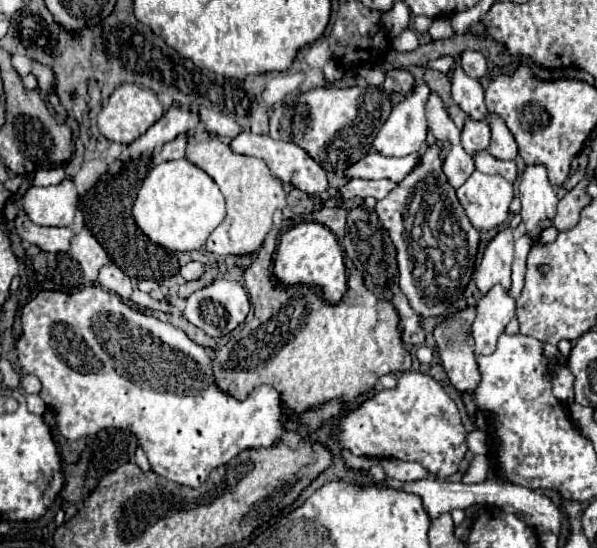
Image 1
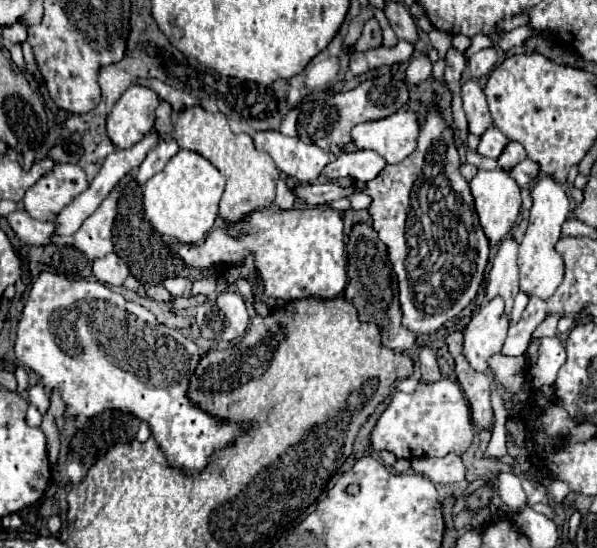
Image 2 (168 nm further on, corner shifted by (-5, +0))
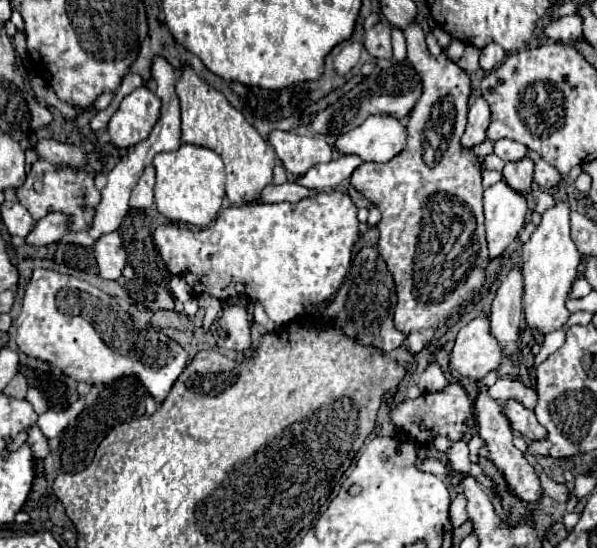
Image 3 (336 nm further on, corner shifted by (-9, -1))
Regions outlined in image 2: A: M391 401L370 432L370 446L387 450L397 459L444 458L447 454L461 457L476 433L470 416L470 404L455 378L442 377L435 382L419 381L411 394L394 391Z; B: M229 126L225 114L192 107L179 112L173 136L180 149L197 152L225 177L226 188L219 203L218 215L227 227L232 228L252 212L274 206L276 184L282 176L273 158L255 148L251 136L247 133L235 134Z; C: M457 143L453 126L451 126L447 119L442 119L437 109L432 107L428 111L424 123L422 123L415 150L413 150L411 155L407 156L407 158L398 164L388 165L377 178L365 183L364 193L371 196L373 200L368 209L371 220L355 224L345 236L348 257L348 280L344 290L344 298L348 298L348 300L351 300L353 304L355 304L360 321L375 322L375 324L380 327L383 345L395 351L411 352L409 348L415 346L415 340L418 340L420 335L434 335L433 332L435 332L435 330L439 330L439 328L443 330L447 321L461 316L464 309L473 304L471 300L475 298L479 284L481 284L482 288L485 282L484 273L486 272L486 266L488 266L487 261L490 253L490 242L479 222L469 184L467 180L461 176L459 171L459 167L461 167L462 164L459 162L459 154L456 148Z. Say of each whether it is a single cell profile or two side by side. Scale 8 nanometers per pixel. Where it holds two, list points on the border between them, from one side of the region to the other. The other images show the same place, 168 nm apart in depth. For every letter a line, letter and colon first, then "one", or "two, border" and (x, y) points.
A: one
B: one
C: two, border (371, 220), (376, 235), (387, 248), (395, 275), (401, 322), (418, 336)

